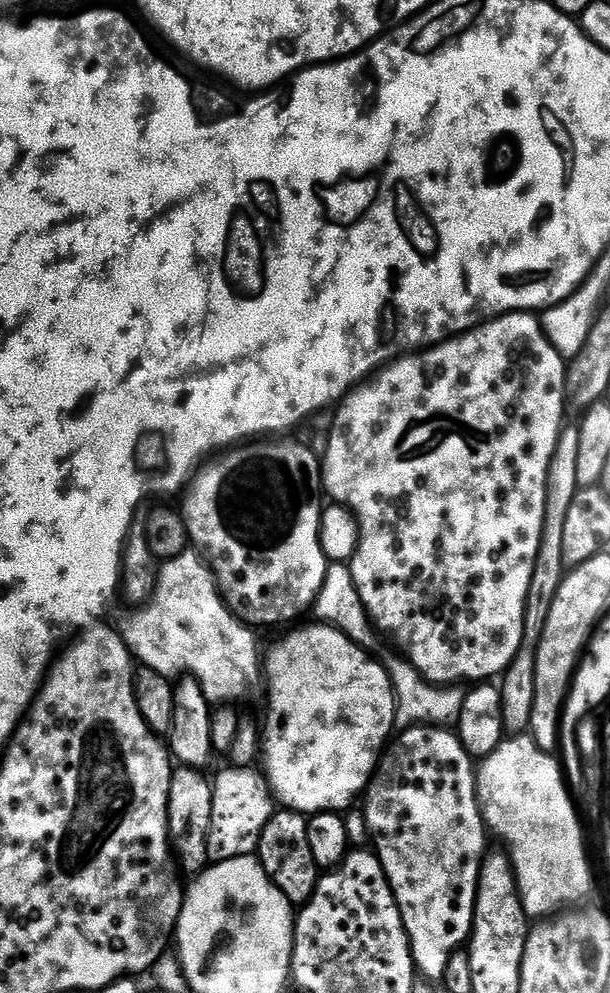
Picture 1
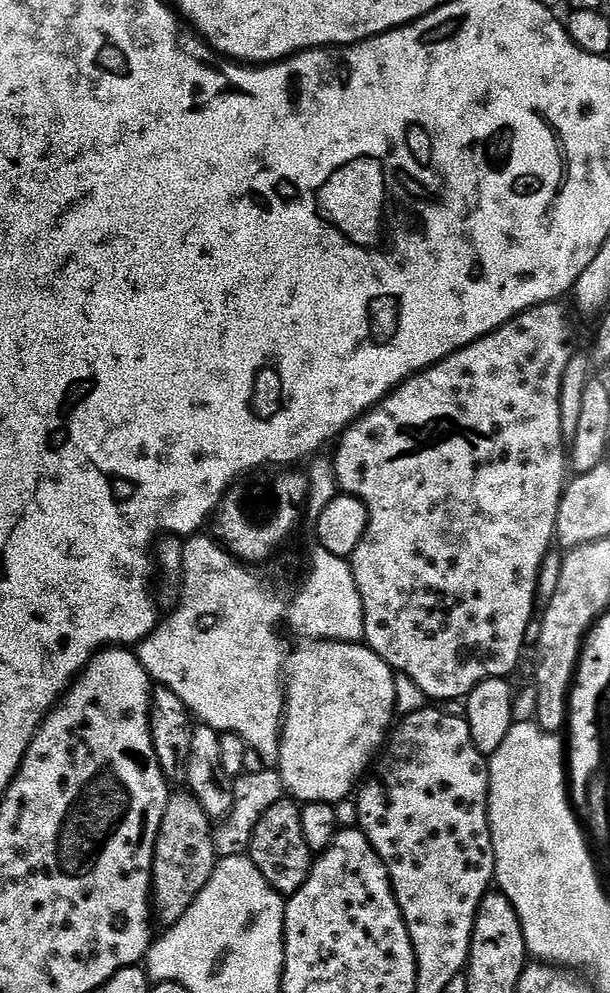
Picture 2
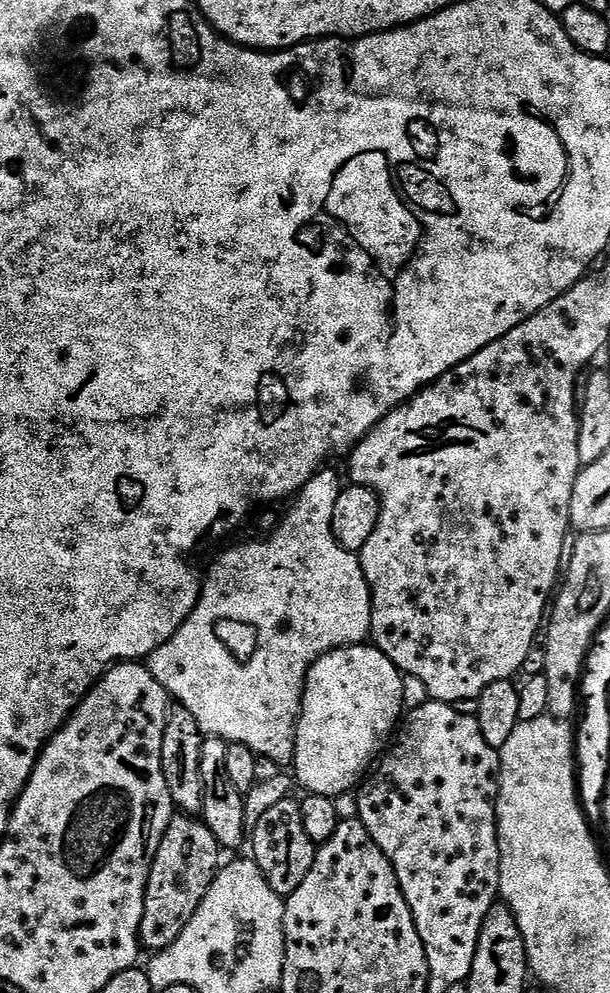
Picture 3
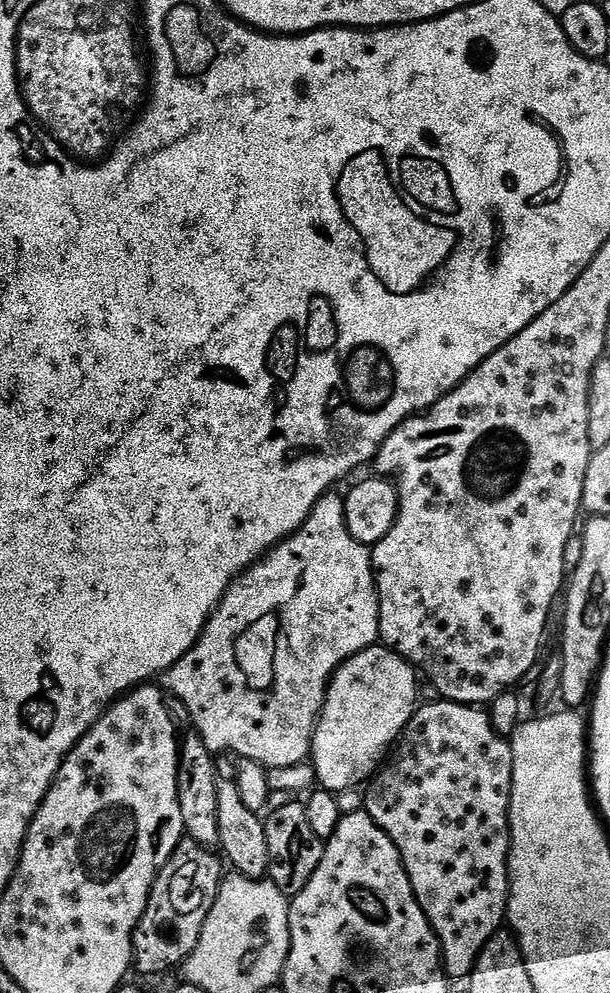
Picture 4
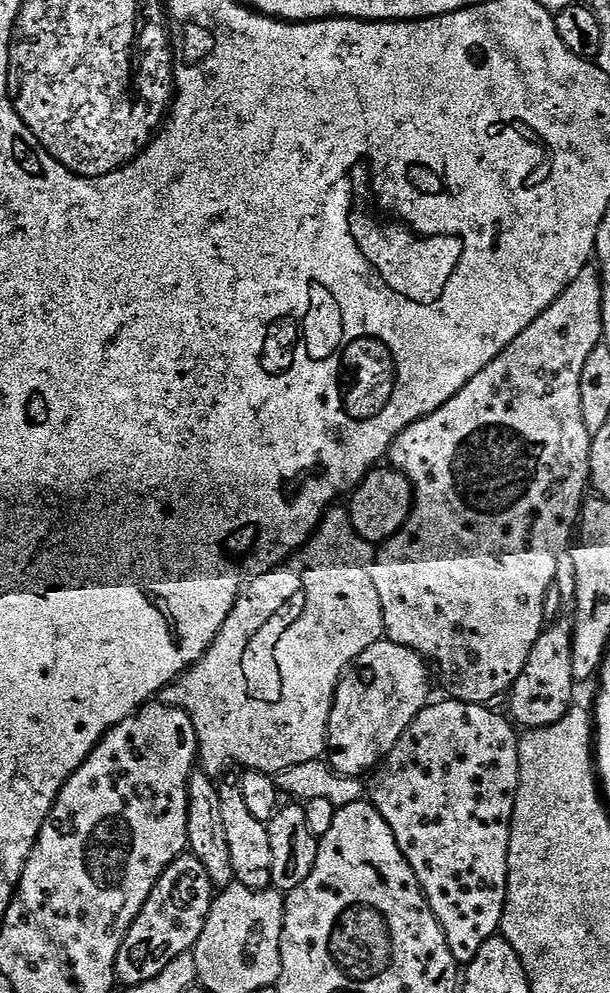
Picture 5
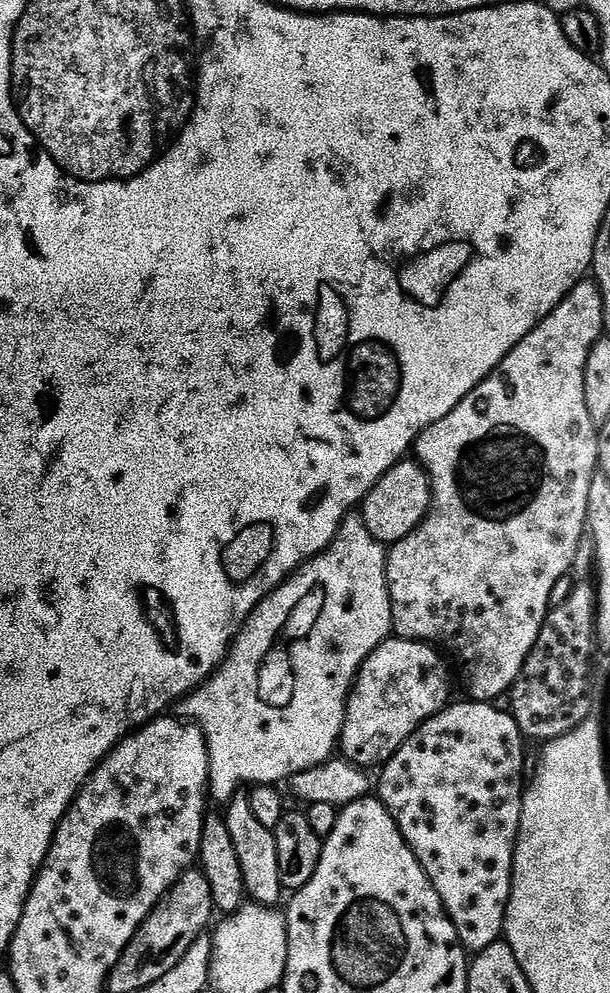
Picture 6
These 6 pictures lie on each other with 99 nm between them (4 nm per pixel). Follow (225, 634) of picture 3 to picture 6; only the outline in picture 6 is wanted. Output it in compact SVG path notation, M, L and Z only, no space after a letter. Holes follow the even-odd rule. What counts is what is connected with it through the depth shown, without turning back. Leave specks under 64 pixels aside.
M349 514L342 522L339 534L325 552L319 552L312 557L303 568L292 573L280 587L275 588L250 615L240 635L236 637L227 660L208 677L194 692L188 693L183 700L175 705L174 712L177 717L197 724L202 730L204 741L208 743L208 790L211 799L217 800L221 806L227 805L235 799L243 784L259 786L262 784L279 785L279 780L287 781L294 774L307 768L323 764L337 751L340 742L340 731L344 725L344 715L348 705L348 696L352 692L352 683L356 681L358 671L358 656L356 660L356 636L376 636L375 638L388 638L393 635L392 603L388 589L388 553L385 545L380 544L366 530L363 515Z

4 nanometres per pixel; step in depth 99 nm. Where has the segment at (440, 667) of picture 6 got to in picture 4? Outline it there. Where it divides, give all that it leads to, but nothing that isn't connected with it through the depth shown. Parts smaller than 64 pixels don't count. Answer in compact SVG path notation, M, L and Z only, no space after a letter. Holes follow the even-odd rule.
M383 646L361 647L336 669L324 693L310 753L316 784L323 791L341 794L347 788L371 781L376 775L416 712L416 676L417 669Z

